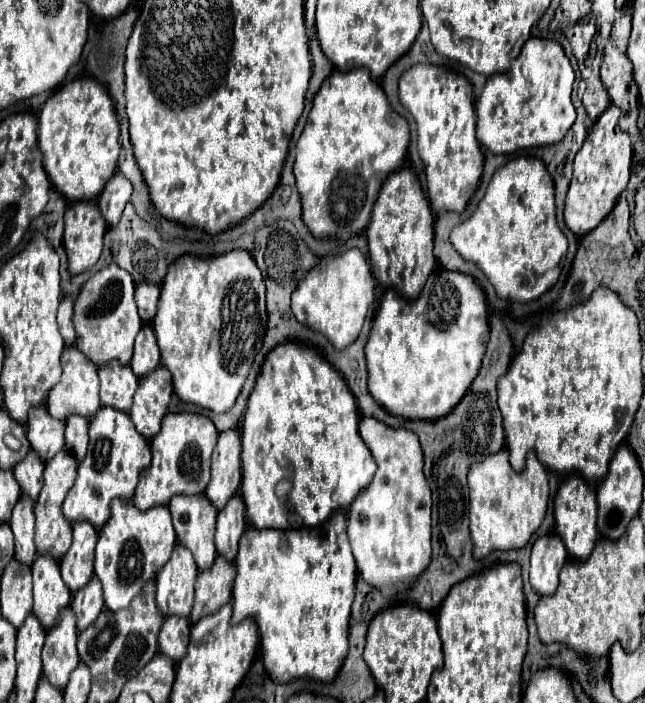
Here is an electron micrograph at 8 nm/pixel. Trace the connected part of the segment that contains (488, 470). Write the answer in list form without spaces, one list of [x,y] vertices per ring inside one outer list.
[[[508,451],[474,463],[468,471],[470,489],[470,533],[474,541],[476,559],[486,557],[496,549],[520,549],[528,543],[532,533],[540,527],[548,507],[548,475],[544,465],[530,451],[524,471],[514,471],[508,461]]]

